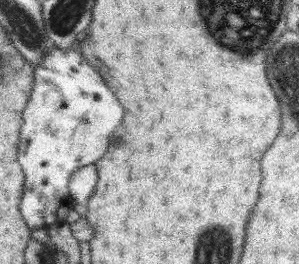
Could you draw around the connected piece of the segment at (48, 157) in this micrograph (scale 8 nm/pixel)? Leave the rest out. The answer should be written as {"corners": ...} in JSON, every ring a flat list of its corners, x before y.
{"corners":[[76,46,47,50,39,64,34,64,33,71,34,90,24,110,18,146,18,162,26,174,20,212,31,230,66,223,69,211,76,206,68,189,72,174,104,156,110,136,124,116,124,108,112,90,88,66]]}

